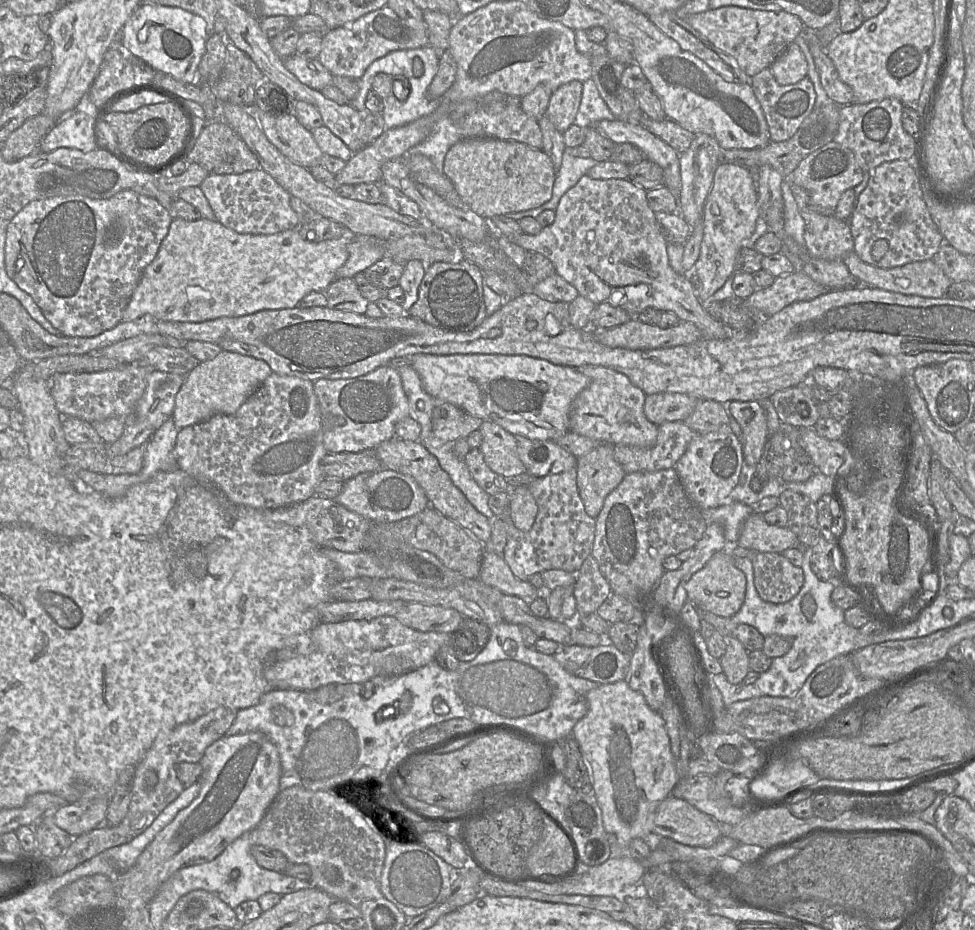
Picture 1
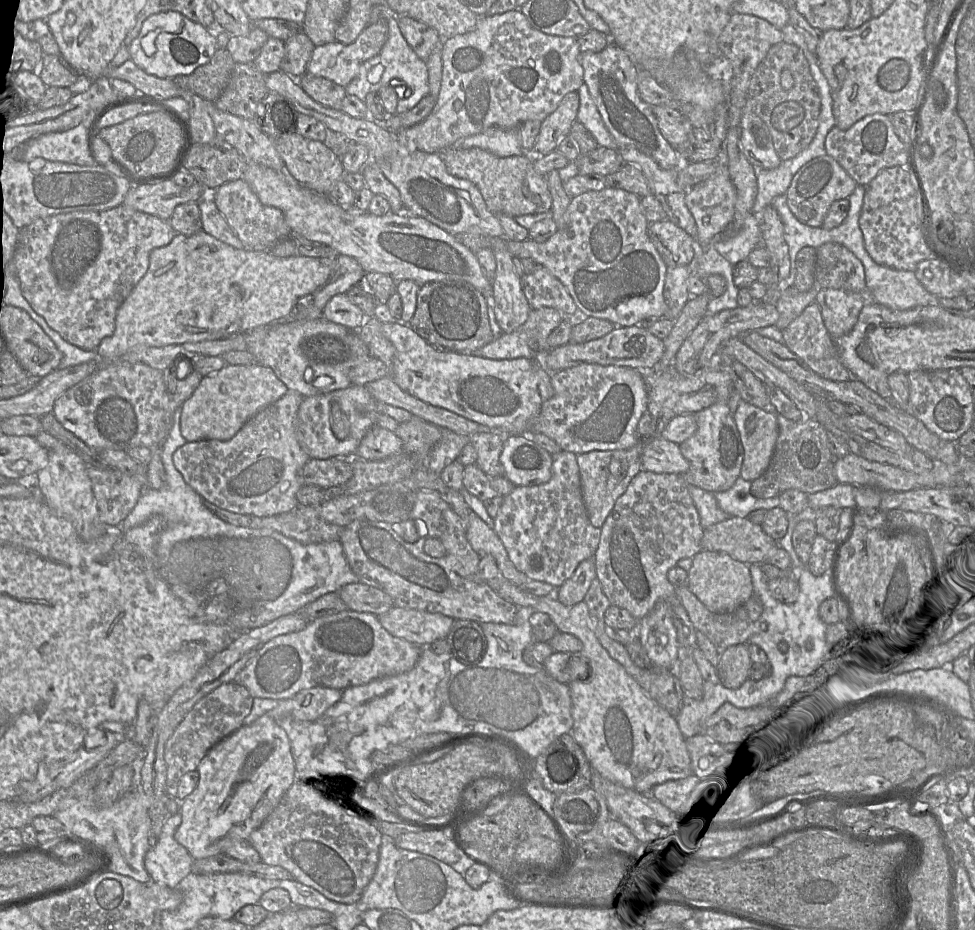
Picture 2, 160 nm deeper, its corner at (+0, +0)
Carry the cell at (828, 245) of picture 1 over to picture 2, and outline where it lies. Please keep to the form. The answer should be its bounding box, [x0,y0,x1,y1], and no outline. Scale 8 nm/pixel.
[815,242,867,294]

